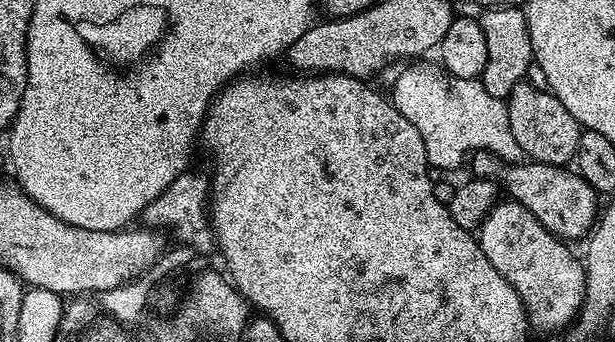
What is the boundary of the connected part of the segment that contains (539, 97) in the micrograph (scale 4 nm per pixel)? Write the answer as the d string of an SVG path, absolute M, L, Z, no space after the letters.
M524 80L505 99L509 128L513 128L517 144L521 144L524 155L530 161L566 167L578 150L581 127L577 120L573 120L573 116L569 116L569 108L565 108L565 104L561 104L555 94L542 85L539 86L534 86L531 80Z

